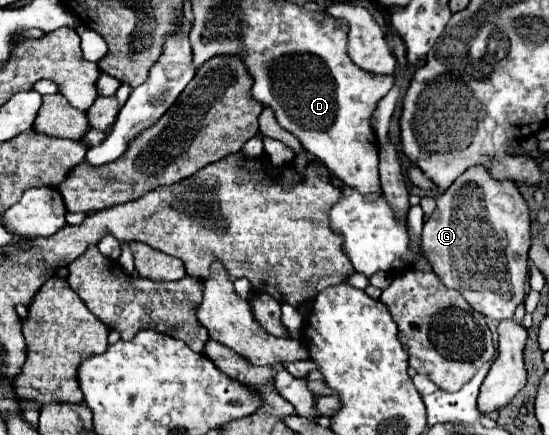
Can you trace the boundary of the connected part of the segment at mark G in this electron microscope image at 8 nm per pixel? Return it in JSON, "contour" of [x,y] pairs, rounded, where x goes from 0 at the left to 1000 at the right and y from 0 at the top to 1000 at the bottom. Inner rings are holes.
{"contour":[[[878,382],[852,386],[827,423],[794,455],[794,487],[772,510],[769,566],[787,602],[791,630],[809,657],[834,667],[845,690],[874,722],[900,736],[936,726],[944,699],[954,694],[954,653],[962,634],[962,575],[969,566],[965,483],[936,418],[900,414]]]}

